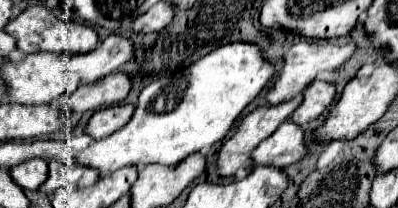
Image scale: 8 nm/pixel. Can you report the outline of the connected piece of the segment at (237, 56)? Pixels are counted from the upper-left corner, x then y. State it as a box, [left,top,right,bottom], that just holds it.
[71,42,273,178]

